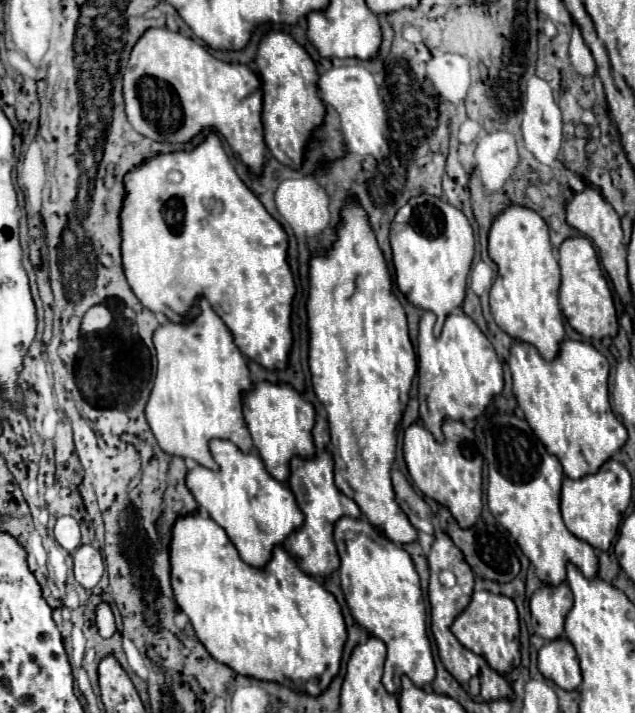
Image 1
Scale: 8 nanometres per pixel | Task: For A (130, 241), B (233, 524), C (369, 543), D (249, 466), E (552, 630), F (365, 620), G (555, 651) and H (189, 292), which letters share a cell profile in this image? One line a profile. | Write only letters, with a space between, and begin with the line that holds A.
A H
B D
C F
E
G

